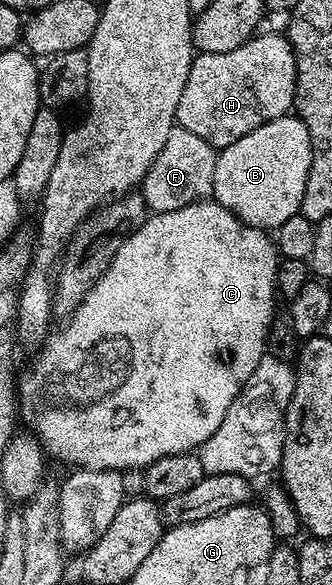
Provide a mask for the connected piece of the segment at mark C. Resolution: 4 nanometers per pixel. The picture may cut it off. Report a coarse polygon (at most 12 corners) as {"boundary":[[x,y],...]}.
{"boundary":[[148,215],[38,349],[44,453],[145,469],[268,351],[276,241]]}

